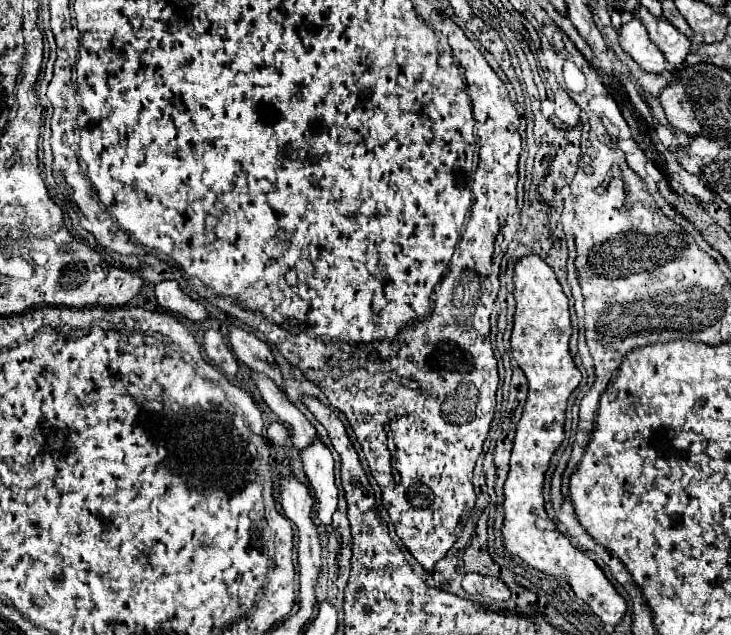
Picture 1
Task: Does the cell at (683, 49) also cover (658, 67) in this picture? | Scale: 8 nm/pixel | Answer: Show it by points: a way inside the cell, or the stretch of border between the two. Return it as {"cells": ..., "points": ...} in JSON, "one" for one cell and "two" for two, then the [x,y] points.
{"cells":"two","points":[[630,17],[641,21],[645,30],[647,30],[651,42],[663,53],[669,68]]}

